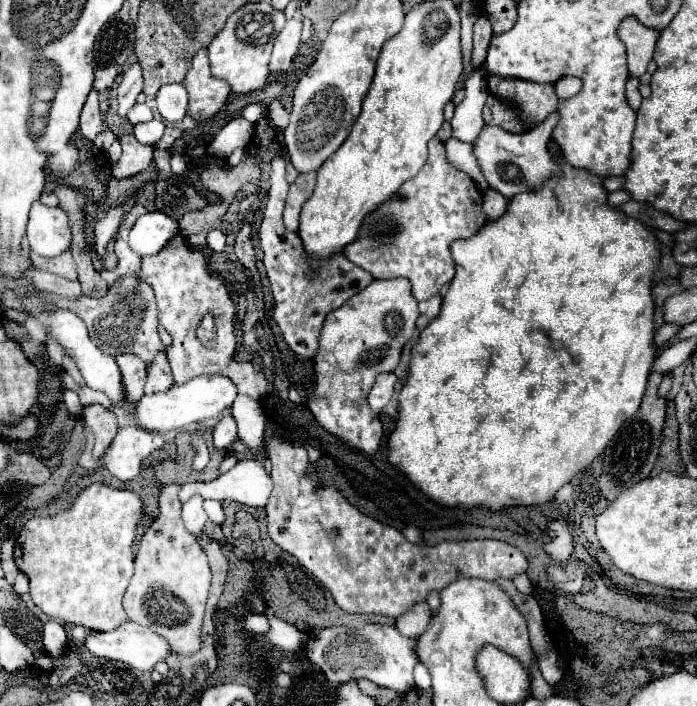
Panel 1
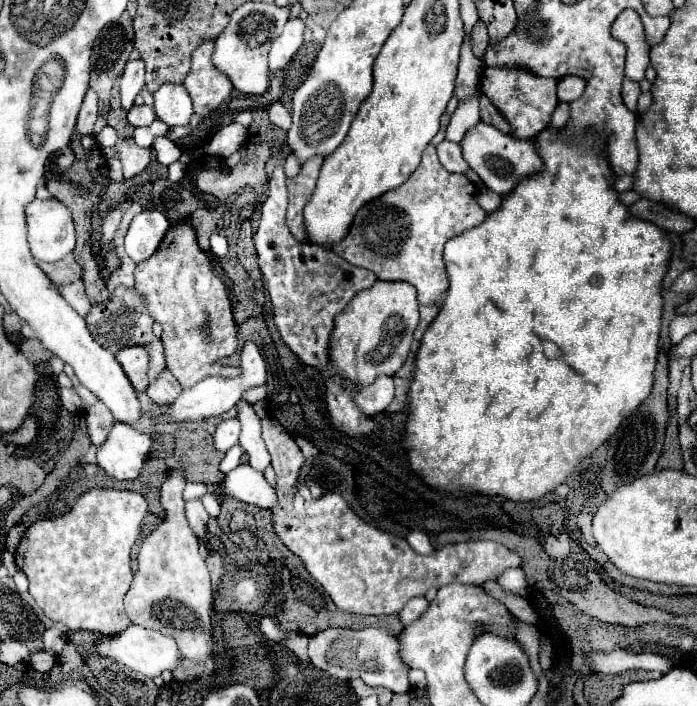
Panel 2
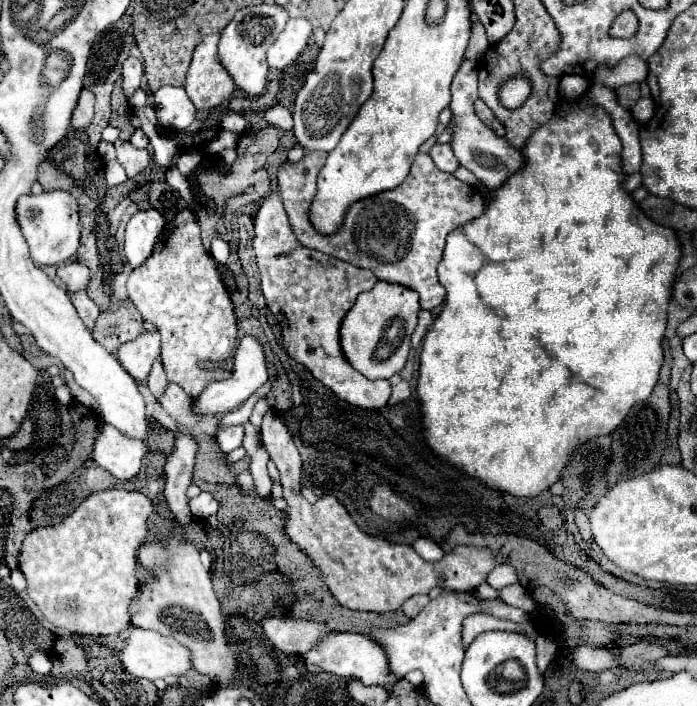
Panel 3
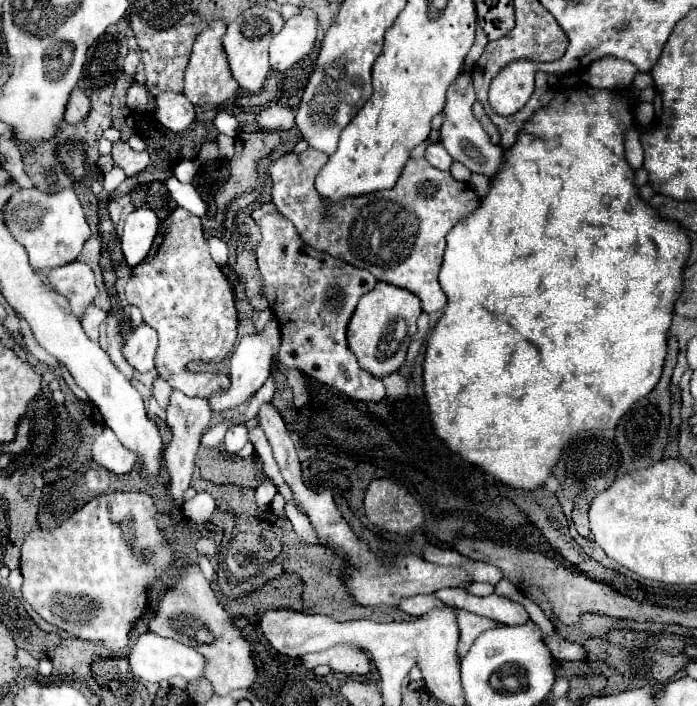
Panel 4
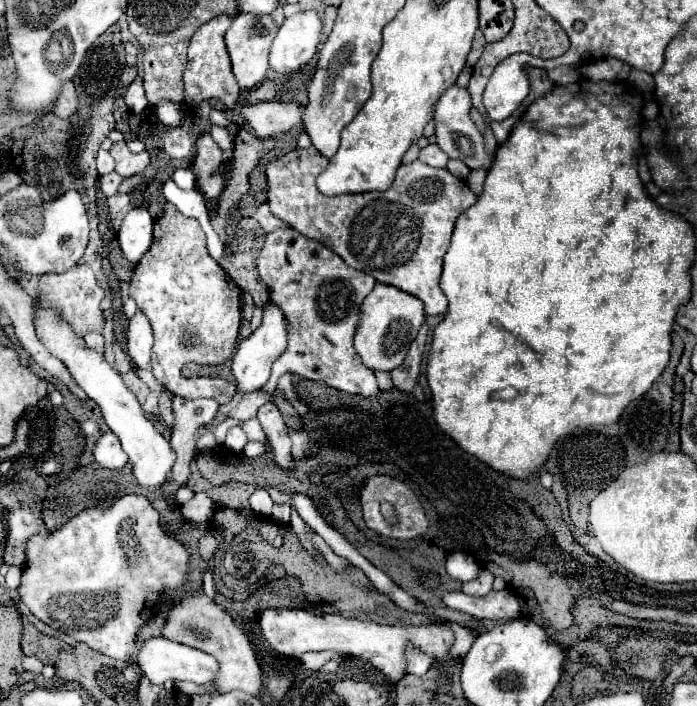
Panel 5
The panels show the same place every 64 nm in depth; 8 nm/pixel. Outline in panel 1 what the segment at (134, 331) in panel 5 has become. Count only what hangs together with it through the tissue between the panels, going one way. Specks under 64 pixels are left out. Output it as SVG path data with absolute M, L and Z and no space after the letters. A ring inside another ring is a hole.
M118 354L116 364L122 372L122 380L126 386L126 402L136 404L144 396L146 384L146 362L136 354Z

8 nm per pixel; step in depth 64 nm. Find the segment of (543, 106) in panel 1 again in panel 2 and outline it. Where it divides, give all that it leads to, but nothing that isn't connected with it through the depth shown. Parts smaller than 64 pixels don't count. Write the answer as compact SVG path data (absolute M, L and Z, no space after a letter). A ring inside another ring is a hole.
M484 66L482 80L480 80L480 92L496 106L496 110L508 120L512 136L516 140L530 140L538 132L542 132L550 118L554 108L558 106L556 98L556 80L554 78L542 78L532 74L526 68L508 68L508 66Z

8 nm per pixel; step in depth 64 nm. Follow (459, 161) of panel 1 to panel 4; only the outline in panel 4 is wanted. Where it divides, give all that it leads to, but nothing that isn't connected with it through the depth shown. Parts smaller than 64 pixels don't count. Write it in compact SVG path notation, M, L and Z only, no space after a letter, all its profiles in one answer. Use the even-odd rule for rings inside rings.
M440 142L430 144L430 146L426 148L424 158L426 158L432 166L436 166L436 168L440 168L440 170L448 170L448 168L450 168L450 164L452 164L450 154L444 150L444 146L442 146Z

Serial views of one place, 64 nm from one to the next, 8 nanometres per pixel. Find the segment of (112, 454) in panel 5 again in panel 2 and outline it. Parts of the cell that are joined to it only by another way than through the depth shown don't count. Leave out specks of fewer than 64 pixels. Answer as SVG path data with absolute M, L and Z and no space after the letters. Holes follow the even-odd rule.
M114 424L108 438L98 446L96 462L116 480L134 480L150 446L150 436L126 424Z

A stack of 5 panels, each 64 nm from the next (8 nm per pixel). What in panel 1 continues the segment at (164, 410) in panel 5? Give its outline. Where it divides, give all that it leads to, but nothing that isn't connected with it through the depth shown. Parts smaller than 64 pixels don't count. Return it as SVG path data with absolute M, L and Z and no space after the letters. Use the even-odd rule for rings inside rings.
M138 278L116 280L104 298L80 296L76 302L72 302L56 294L46 294L46 296L54 304L60 304L60 308L68 308L76 312L84 320L94 344L102 352L108 352L110 356L136 352L140 358L146 358L146 362L150 362L164 348L156 332L158 318L156 318L156 302L154 302L152 290L146 284L140 284Z

